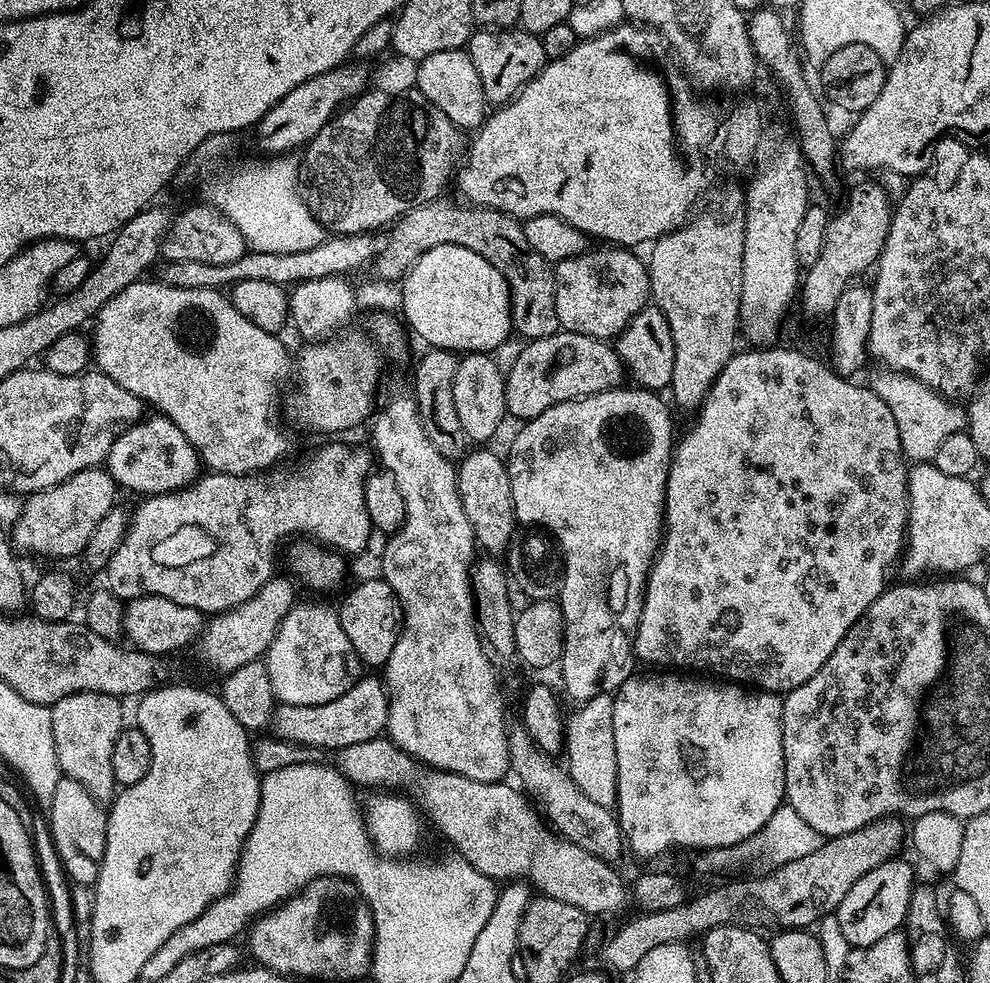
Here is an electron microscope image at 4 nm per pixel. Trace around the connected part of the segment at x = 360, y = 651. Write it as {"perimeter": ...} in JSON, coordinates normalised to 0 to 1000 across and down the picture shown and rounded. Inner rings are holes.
{"perimeter":[[[386,588],[368,590],[361,598],[351,599],[352,607],[341,614],[345,641],[349,641],[349,649],[354,649],[354,657],[362,665],[365,677],[387,675],[394,669],[398,657],[404,648],[404,640],[408,638],[408,622],[404,609],[398,600]]]}

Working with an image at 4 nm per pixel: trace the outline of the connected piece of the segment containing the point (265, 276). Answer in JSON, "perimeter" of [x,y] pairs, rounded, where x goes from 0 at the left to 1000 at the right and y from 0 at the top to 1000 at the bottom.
{"perimeter":[[[376,238],[362,240],[332,239],[321,250],[304,256],[293,258],[269,258],[268,256],[247,255],[244,262],[227,269],[212,267],[180,267],[171,264],[161,270],[161,284],[172,291],[180,291],[184,295],[200,295],[201,293],[229,294],[240,287],[248,287],[253,283],[261,283],[261,287],[277,287],[288,291],[298,291],[305,285],[320,285],[330,281],[351,282],[352,277],[364,273],[368,268],[375,268],[382,256],[382,244]]]}

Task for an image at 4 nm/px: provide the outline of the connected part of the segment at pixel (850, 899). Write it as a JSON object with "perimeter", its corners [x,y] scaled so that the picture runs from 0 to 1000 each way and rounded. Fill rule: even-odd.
{"perimeter":[[[909,874],[896,875],[891,877],[891,881],[879,885],[879,889],[871,889],[871,893],[859,901],[859,909],[851,914],[843,926],[842,936],[848,939],[854,961],[863,964],[879,962],[879,958],[887,958],[887,954],[895,954],[895,950],[914,943],[923,896],[920,881]]]}

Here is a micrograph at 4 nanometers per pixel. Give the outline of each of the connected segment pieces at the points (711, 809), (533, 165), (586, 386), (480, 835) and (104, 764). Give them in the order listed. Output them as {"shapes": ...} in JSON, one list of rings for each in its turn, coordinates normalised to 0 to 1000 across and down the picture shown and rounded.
{"shapes":[[[[663,682],[660,688],[646,688],[639,686],[636,690],[632,690],[632,694],[628,694],[628,698],[622,701],[618,708],[618,717],[620,718],[620,763],[624,771],[624,800],[622,801],[622,813],[620,815],[620,826],[625,833],[627,848],[630,852],[633,866],[639,867],[642,871],[647,871],[651,875],[659,875],[662,871],[670,869],[674,863],[701,863],[700,865],[708,865],[721,862],[741,861],[742,858],[749,857],[751,854],[758,852],[764,845],[770,844],[774,840],[775,834],[793,813],[792,808],[792,718],[789,709],[782,704],[774,704],[771,702],[757,702],[755,699],[748,698],[743,694],[728,694],[723,690],[707,690],[711,692],[702,692],[702,687],[688,686],[683,682]]],[[[627,22],[615,33],[587,40],[580,51],[576,51],[576,55],[563,61],[554,61],[548,71],[518,102],[502,109],[490,121],[478,137],[482,138],[478,142],[476,139],[472,148],[471,165],[466,166],[459,180],[459,191],[461,187],[462,193],[469,198],[466,200],[482,212],[498,212],[526,225],[534,224],[537,220],[563,220],[565,224],[571,224],[589,236],[591,241],[603,240],[606,246],[618,250],[654,249],[675,236],[682,236],[695,227],[701,216],[699,211],[704,211],[703,187],[707,187],[707,183],[703,183],[703,179],[695,179],[695,175],[691,175],[691,171],[679,163],[679,146],[675,146],[675,138],[679,138],[679,134],[675,134],[675,102],[671,102],[671,90],[667,90],[667,81],[659,77],[659,73],[663,73],[663,61],[675,53],[671,38],[666,33],[641,22]]],[[[564,337],[559,342],[532,347],[530,354],[521,362],[521,367],[511,374],[509,400],[511,401],[511,419],[514,424],[522,423],[522,428],[538,427],[547,417],[556,417],[564,409],[583,407],[596,401],[611,399],[617,395],[627,394],[631,386],[632,375],[621,353],[613,346],[601,346],[592,340]]],[[[387,748],[380,749],[374,755],[358,755],[358,759],[336,761],[333,769],[335,780],[352,790],[357,799],[366,798],[378,804],[399,804],[411,808],[421,823],[430,830],[432,828],[445,848],[461,862],[458,864],[463,870],[475,877],[479,885],[491,889],[499,896],[521,897],[528,893],[544,910],[564,914],[564,918],[584,922],[584,926],[593,928],[598,934],[626,928],[633,922],[634,916],[636,920],[635,900],[632,895],[630,899],[629,893],[621,887],[622,883],[559,845],[547,833],[546,827],[541,822],[542,827],[537,823],[538,815],[524,801],[516,802],[513,796],[479,796],[479,791],[467,791],[467,787],[433,781]]],[[[76,704],[52,717],[55,763],[59,767],[59,779],[62,786],[75,791],[75,796],[83,796],[83,800],[87,800],[87,804],[91,804],[93,811],[102,816],[112,815],[119,805],[111,767],[115,764],[115,755],[119,751],[119,747],[127,739],[125,720],[121,716],[124,715],[118,709],[108,708],[102,704]]]]}

